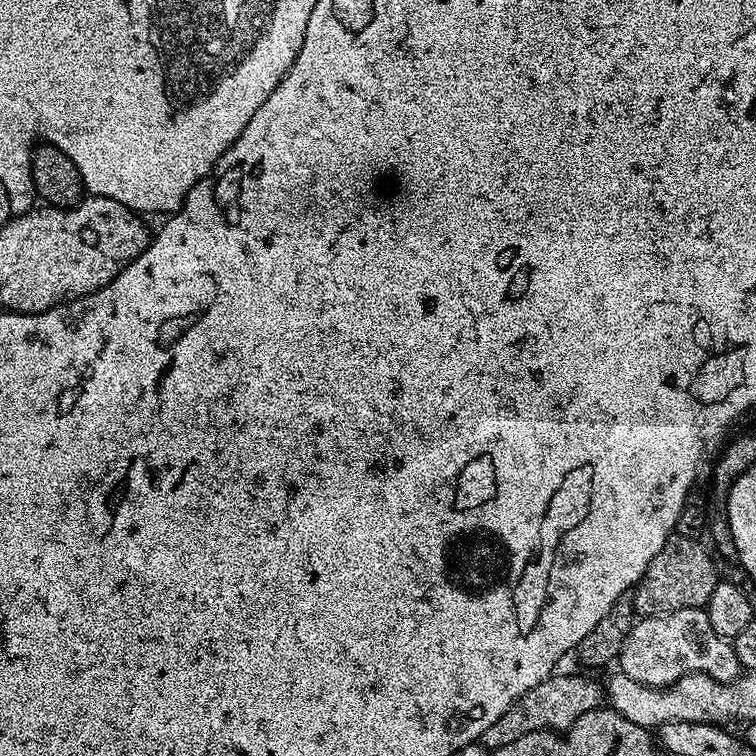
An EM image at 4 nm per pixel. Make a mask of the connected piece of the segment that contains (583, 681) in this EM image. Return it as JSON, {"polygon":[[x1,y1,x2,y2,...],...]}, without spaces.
{"polygon":[[560,675,548,676,542,682,538,682,538,686,526,690,526,694,522,694,522,698,515,700,510,710,506,710,502,718,498,718,498,722,486,726,482,737,484,747,491,750,510,746,510,742,515,742,516,739,522,738,522,734,531,732,549,731,563,734,568,731,570,725,578,722,578,718,582,718,582,714,599,708,605,703,606,688,601,681,599,684,588,676]]}

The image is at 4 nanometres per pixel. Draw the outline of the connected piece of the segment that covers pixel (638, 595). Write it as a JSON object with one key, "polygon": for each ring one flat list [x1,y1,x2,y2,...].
{"polygon":[[672,535,666,546,662,546,662,550,654,554,654,562,646,566,642,578,636,583,631,597,637,617,663,616,665,612,704,608,710,594,714,594,718,576,716,576,716,564,712,561,713,553,707,548,708,553,698,541,680,535]]}

